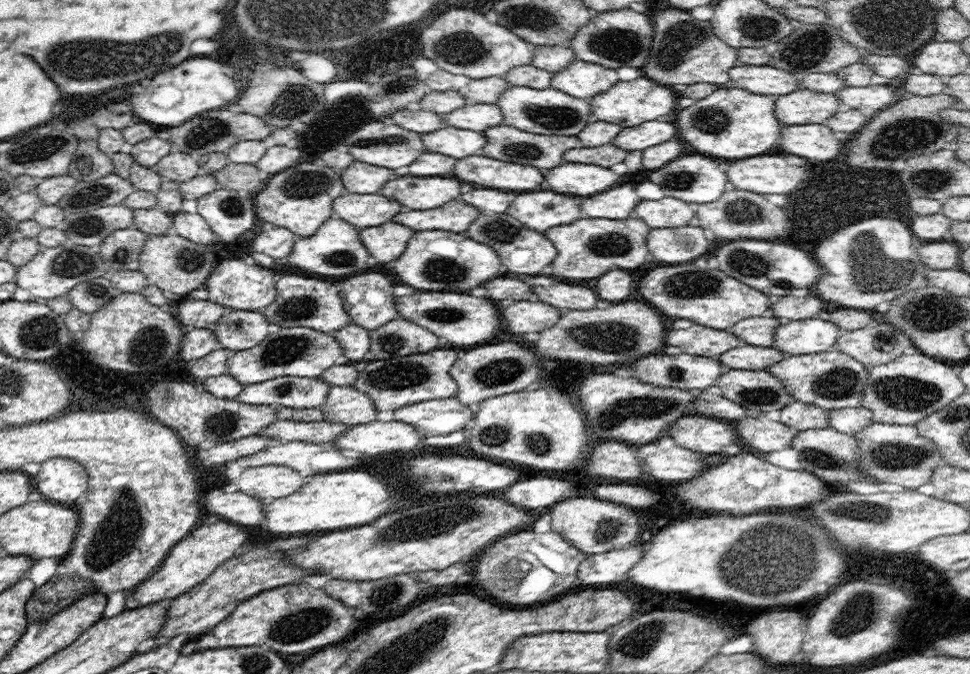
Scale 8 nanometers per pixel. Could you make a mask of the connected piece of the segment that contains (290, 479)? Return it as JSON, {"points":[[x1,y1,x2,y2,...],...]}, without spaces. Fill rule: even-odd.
{"points":[[268,464,248,467,230,482,238,486,238,491,261,498,267,503,294,494,298,488,302,488,304,477,286,466]]}

